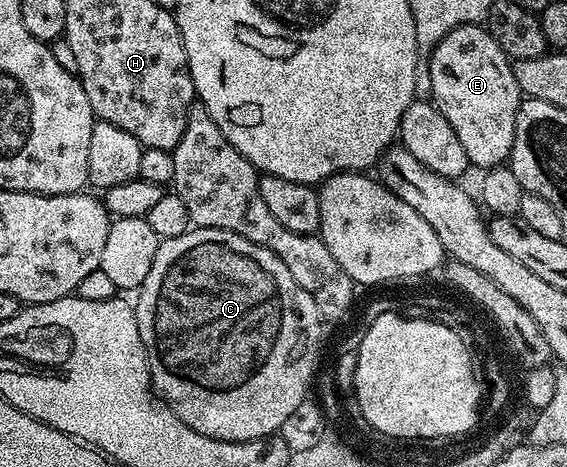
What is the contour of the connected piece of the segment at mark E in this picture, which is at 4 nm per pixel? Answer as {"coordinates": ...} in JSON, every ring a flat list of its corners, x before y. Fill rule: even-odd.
{"coordinates":[[467,23,442,37,435,49,427,56,426,70,432,86,431,102,450,121,450,129,458,133,458,141,462,141,462,149,466,149,466,157,473,168,487,169,499,167,509,162,514,145,514,125,518,117,518,105,521,101,520,86,514,81,512,72,513,60,494,41,487,26]]}

